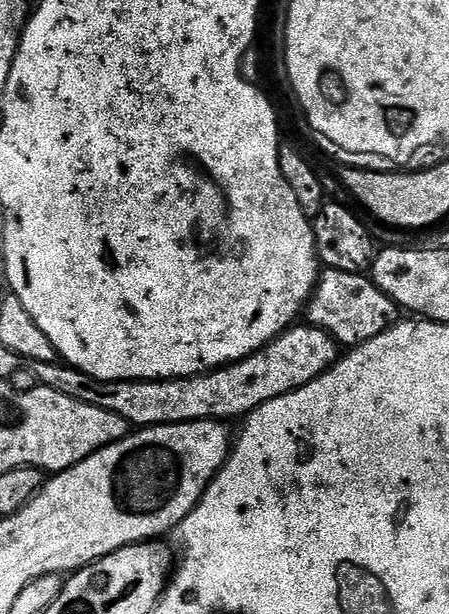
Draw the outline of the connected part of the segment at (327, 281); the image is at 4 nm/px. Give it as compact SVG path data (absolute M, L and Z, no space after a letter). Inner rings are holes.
M326 268L319 275L318 285L315 286L314 293L310 296L310 302L304 309L304 316L311 328L324 330L333 340L338 341L339 345L357 346L384 334L384 330L388 330L393 324L399 323L400 309L395 300L388 298L388 294L384 294L384 290L380 290L380 286L374 284L369 275Z

